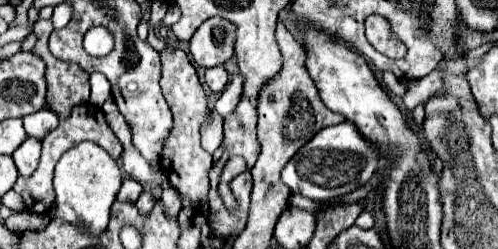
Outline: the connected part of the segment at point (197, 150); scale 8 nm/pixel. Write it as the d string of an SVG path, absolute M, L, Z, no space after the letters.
M166 47L164 51L160 51L160 61L162 61L160 87L166 97L168 107L172 109L172 115L174 115L174 125L172 125L170 135L164 141L160 165L166 173L170 185L178 193L190 197L194 207L200 207L206 201L206 195L210 189L208 171L212 167L212 155L200 147L200 125L204 123L204 113L208 113L208 97L198 81L196 69L192 67L188 55L182 49Z

